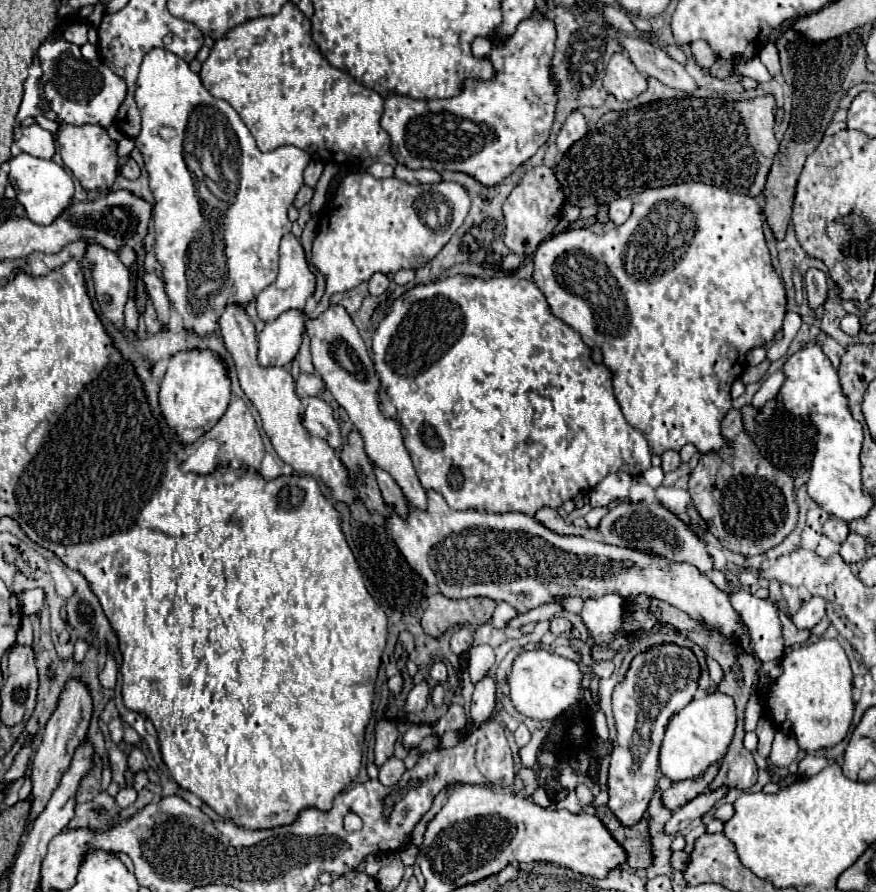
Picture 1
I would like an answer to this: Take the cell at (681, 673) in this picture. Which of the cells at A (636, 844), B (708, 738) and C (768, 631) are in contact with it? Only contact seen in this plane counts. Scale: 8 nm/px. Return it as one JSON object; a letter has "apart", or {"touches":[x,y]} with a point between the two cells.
{"A":{"touches":[620,821]},"B":{"touches":[664,733]},"C":"apart"}

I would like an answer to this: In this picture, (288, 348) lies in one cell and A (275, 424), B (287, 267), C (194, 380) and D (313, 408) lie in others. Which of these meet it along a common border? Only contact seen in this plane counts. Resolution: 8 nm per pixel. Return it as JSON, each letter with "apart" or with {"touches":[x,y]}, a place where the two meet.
{"A":{"touches":[258,360]},"B":{"touches":[284,311]},"C":"apart","D":"apart"}

